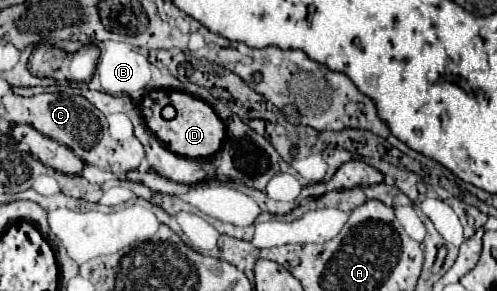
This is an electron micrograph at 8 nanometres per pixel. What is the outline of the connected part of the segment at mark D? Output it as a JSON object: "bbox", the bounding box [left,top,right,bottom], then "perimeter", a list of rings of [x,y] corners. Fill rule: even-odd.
{"bbox":[141,91,225,159],"perimeter":[[[153,91],[149,93],[143,101],[141,101],[141,113],[149,125],[149,129],[173,151],[179,153],[183,157],[191,157],[191,159],[199,159],[199,157],[209,157],[215,151],[219,151],[221,141],[225,137],[225,125],[221,123],[221,119],[217,117],[217,113],[211,109],[211,105],[207,105],[205,101],[187,95],[183,91]],[[165,105],[173,105],[177,109],[175,119],[167,121],[161,117],[161,109]]]}

